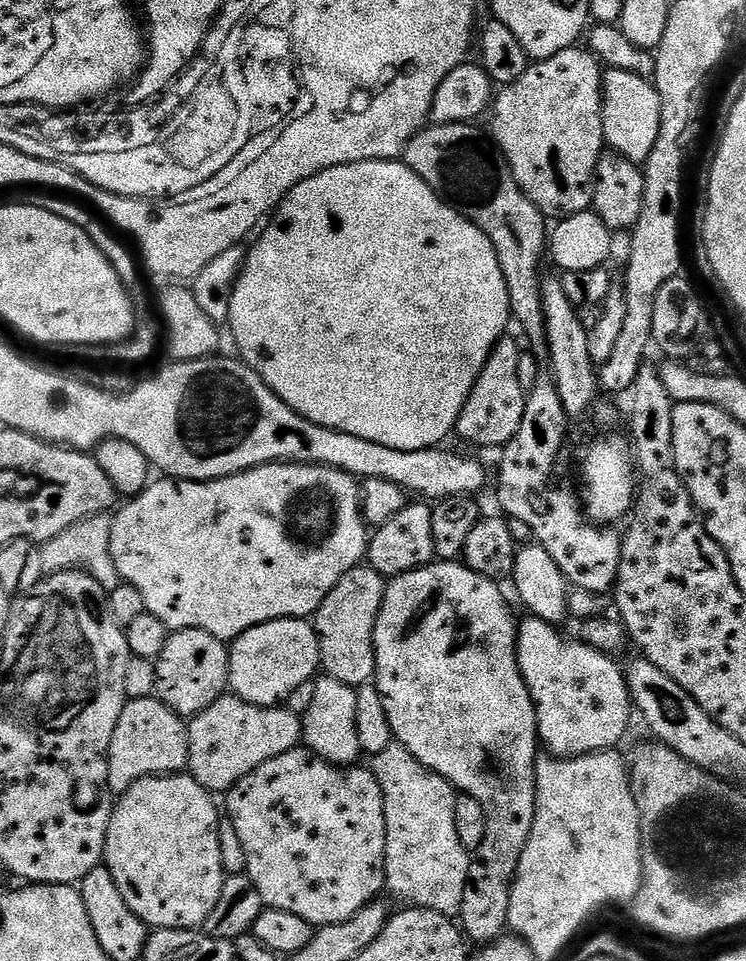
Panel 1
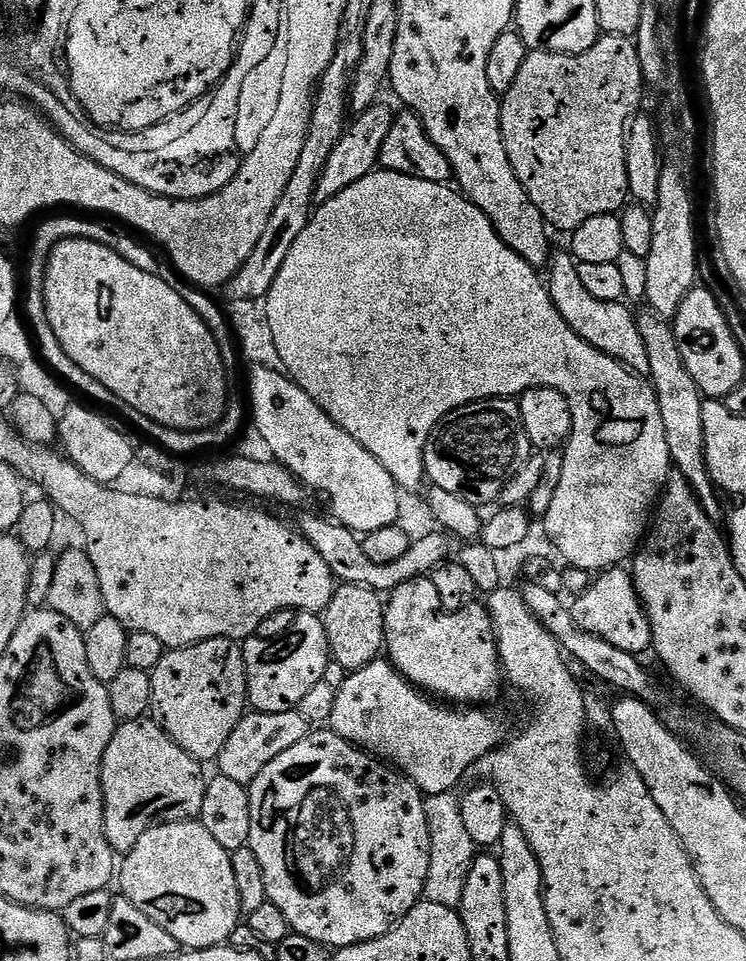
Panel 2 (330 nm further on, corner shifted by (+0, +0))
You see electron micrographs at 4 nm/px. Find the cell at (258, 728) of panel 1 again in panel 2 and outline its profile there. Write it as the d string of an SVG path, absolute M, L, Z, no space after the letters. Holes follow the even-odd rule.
M299 710L282 714L249 711L238 722L238 726L234 726L234 734L226 738L226 746L222 746L218 757L219 775L245 786L252 784L254 778L258 778L258 774L262 774L262 770L266 770L266 766L278 758L278 754L290 750L290 746L298 746L298 742L302 742L309 731L310 726Z

